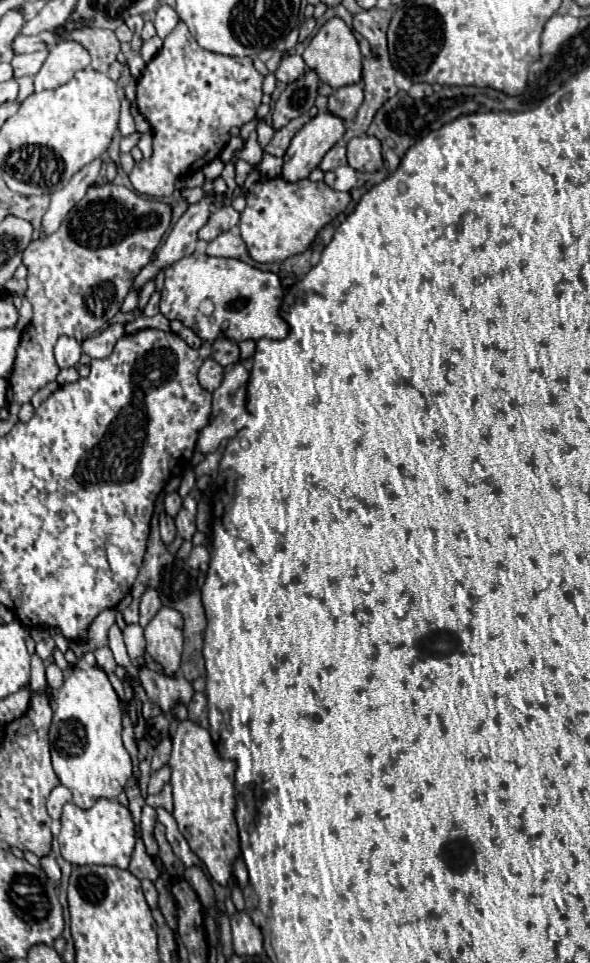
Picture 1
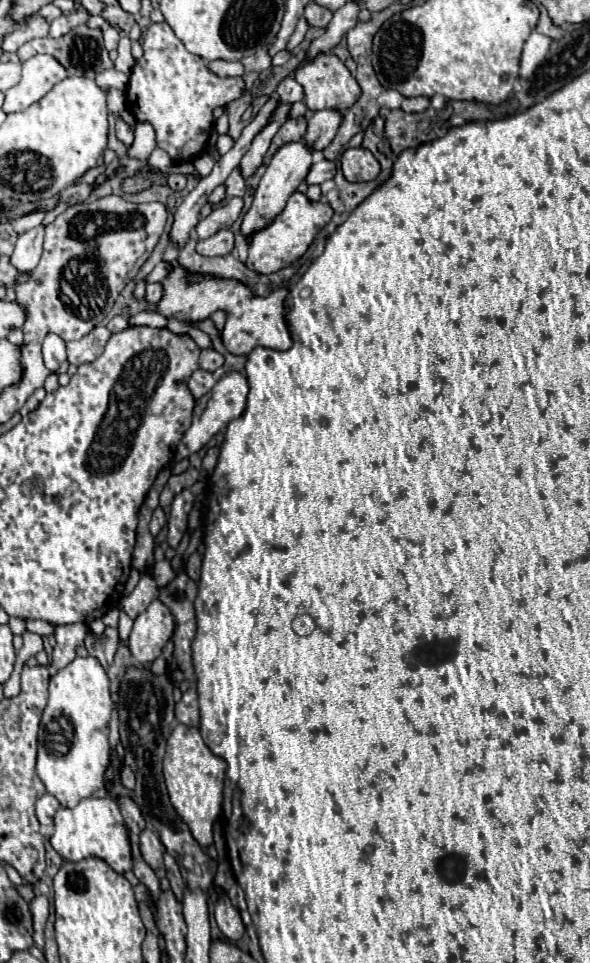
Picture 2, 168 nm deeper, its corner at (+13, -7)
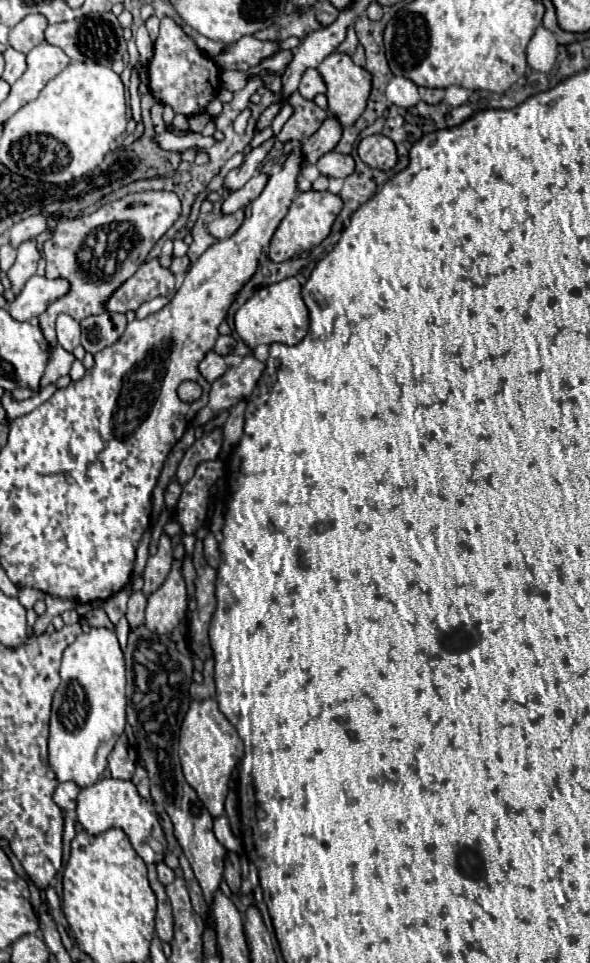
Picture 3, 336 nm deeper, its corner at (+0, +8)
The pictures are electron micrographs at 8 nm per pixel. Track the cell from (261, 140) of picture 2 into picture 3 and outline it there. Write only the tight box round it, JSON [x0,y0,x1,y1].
[223,136,275,190]

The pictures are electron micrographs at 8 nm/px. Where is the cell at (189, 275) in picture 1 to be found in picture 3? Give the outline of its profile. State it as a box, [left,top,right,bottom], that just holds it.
[235,278,309,348]

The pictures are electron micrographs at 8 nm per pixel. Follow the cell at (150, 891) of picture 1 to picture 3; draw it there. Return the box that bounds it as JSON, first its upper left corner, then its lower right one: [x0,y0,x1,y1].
[157,862,175,884]

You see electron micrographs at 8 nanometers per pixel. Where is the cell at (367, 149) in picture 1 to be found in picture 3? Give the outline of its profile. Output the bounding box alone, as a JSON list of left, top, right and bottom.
[357,134,397,170]

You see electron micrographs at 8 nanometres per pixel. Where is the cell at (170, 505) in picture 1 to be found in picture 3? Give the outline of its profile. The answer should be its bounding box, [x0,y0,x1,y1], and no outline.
[177,430,223,484]

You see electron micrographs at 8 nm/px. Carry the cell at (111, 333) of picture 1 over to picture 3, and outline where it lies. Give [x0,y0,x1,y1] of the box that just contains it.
[81,312,125,354]

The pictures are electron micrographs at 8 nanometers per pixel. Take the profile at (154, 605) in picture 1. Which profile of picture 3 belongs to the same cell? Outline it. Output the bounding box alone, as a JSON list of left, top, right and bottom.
[143,536,173,596]

